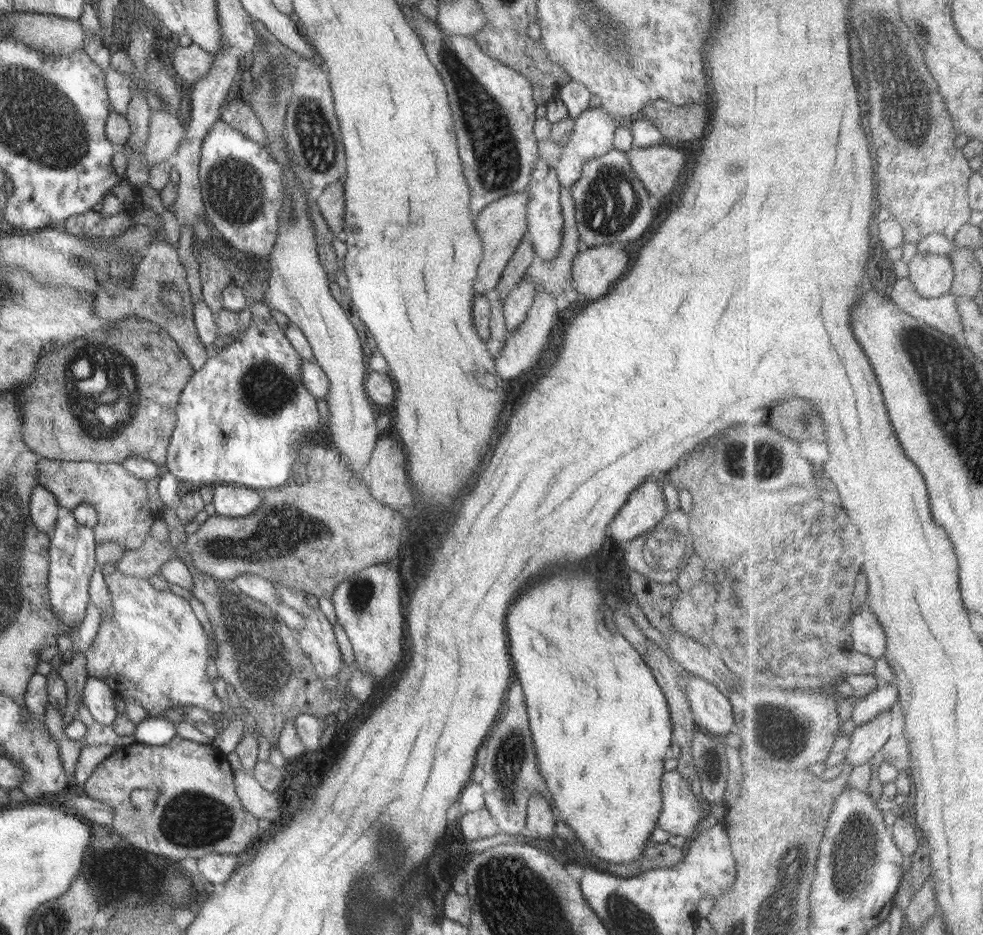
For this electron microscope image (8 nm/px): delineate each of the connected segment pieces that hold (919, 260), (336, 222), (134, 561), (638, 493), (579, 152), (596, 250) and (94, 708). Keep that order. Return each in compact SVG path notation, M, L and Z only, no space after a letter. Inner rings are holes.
M919 253L909 263L918 292L929 299L940 298L952 292L957 278L957 269L948 254Z
M342 179L337 180L324 188L322 194L317 198L321 215L329 229L334 232L342 230L345 223L343 218L346 198L343 185Z
M149 534L142 546L136 550L124 551L122 558L116 563L116 571L126 576L149 579L159 573L160 567L167 560L177 557L171 548L169 538L167 543L161 545Z
M660 480L644 481L631 492L628 501L620 508L614 520L607 526L607 536L626 544L637 536L651 531L668 516Z
M602 107L588 108L578 118L575 118L573 136L563 147L563 153L556 166L557 177L562 186L570 190L571 186L582 174L582 167L586 161L605 155L613 148L613 138L618 122L614 120Z
M616 245L589 247L573 258L571 268L572 288L584 294L589 301L604 297L613 283L628 268L628 254Z
M88 676L82 688L82 703L94 720L104 726L112 726L120 714L117 710L115 692L102 680Z

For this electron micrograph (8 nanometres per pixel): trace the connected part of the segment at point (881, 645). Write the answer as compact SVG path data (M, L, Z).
M868 606L854 618L854 646L856 650L874 658L884 658L889 649L889 634L876 611Z

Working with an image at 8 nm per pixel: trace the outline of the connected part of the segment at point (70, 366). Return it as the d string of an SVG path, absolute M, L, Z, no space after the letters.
M133 316L132 318L124 318L120 321L113 321L113 326L107 332L98 332L98 335L86 338L77 338L72 344L59 346L51 352L47 352L39 358L37 367L33 373L33 378L26 384L21 384L16 389L17 403L21 408L23 416L22 434L26 446L41 458L65 461L65 462L94 462L94 464L122 464L128 458L144 458L150 462L154 462L158 466L166 464L167 449L170 445L172 432L176 427L175 406L178 404L180 395L188 384L189 378L195 373L190 361L185 357L178 343L170 338L170 335L162 327Z

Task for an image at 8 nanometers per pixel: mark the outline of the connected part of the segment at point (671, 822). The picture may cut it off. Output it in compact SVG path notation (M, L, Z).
M664 771L661 776L661 793L663 805L657 826L671 835L692 839L697 833L698 823L702 823L707 816L706 808L700 799L696 799L692 786L678 771Z

